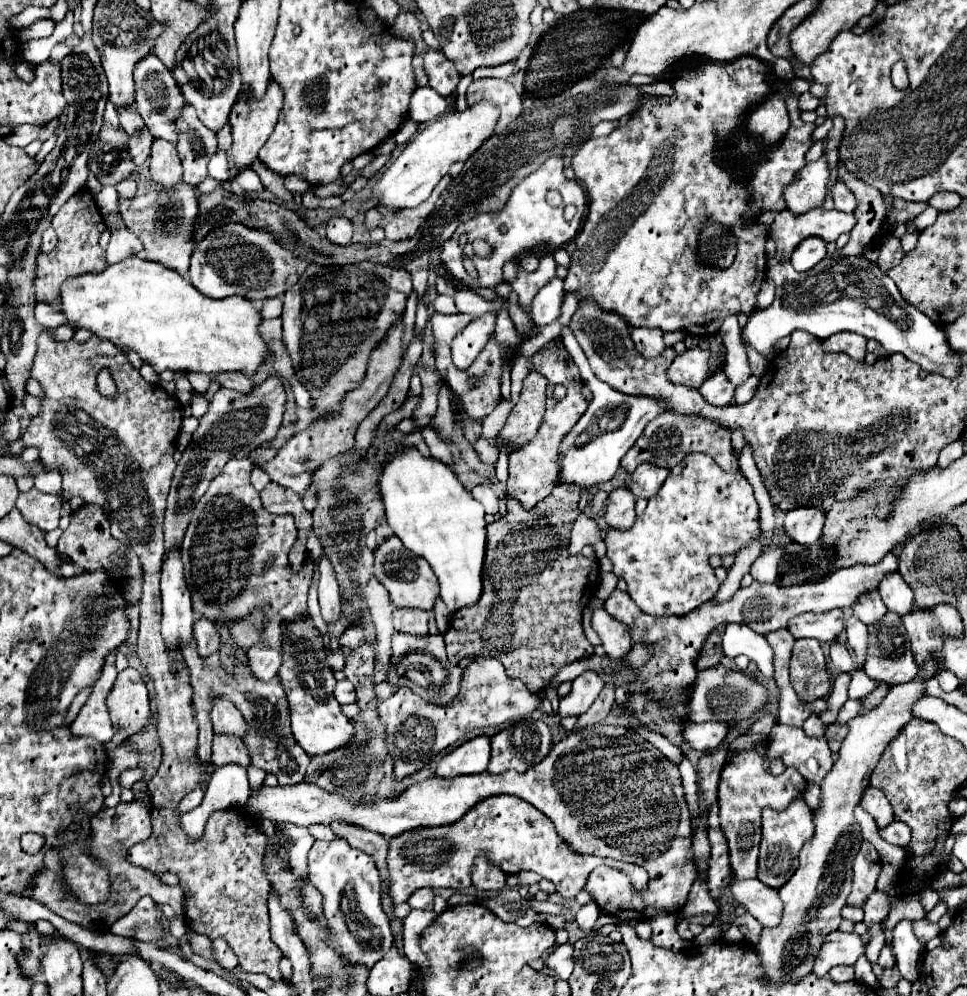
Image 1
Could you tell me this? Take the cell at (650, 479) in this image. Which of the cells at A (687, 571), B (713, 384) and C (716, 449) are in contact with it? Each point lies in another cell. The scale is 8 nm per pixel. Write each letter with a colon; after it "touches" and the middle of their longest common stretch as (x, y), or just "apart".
A: touches (661, 486)
B: apart
C: touches (650, 463)

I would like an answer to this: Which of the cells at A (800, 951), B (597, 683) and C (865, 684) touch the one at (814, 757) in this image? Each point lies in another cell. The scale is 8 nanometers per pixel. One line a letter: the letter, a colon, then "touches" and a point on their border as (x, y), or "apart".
A: touches (827, 774)
B: apart
C: apart

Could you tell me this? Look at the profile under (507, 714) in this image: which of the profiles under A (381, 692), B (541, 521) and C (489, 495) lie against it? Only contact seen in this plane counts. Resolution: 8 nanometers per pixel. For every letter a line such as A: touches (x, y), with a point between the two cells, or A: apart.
A: touches (388, 696)
B: touches (505, 672)
C: apart

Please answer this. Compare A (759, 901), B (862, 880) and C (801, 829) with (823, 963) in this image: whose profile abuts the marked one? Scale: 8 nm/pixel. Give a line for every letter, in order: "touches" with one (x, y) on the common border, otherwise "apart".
A: apart
B: apart
C: apart

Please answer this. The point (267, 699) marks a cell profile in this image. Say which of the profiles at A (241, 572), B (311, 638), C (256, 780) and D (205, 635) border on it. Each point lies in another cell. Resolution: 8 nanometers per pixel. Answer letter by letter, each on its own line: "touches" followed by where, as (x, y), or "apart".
A: touches (254, 674)
B: touches (289, 718)
C: touches (259, 767)
D: touches (200, 655)

